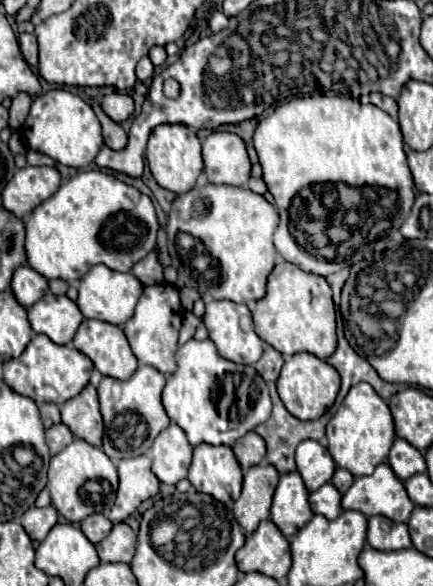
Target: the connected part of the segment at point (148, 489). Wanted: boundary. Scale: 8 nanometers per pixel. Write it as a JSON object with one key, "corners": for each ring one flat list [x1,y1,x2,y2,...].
{"corners":[[146,455,132,457,118,463,120,487,114,507,108,511,112,523,122,523,130,517,138,505,158,493,158,477,150,471,150,459]]}

